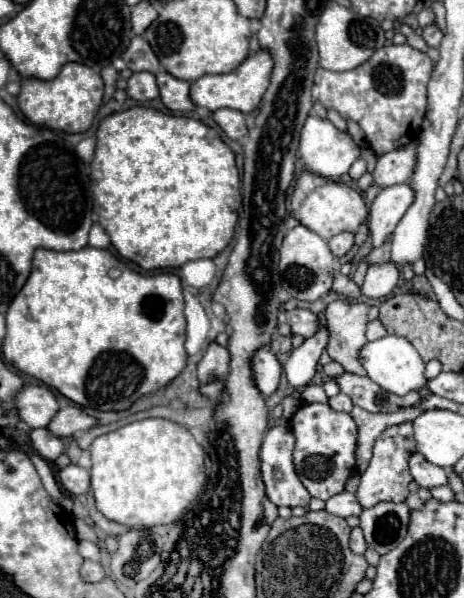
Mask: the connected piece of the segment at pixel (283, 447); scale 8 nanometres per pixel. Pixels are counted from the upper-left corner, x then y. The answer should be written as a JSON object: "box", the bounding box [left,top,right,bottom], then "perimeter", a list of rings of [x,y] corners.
{"box":[259,426,311,508],"perimeter":[[[273,426],[273,428],[267,430],[267,434],[261,442],[261,452],[259,452],[261,478],[263,478],[263,484],[265,484],[265,494],[269,496],[269,500],[275,506],[289,506],[289,508],[303,506],[303,508],[307,508],[311,496],[309,496],[307,488],[301,484],[299,476],[295,474],[293,458],[291,458],[293,444],[295,444],[295,438],[293,438],[293,432],[291,432],[289,426]]]}

